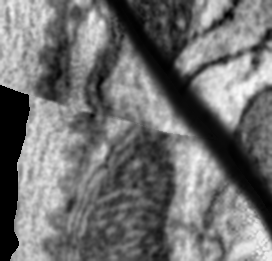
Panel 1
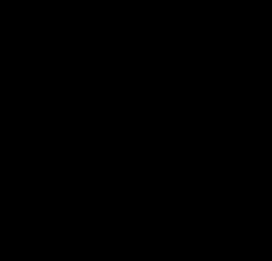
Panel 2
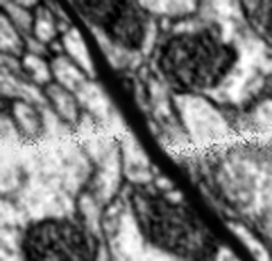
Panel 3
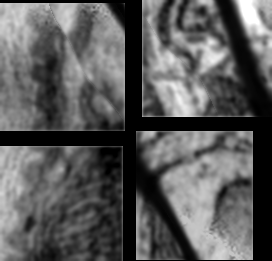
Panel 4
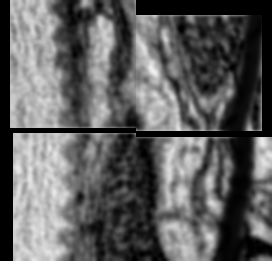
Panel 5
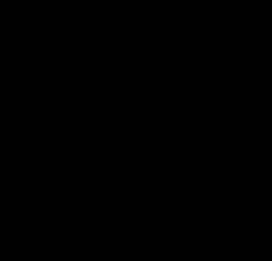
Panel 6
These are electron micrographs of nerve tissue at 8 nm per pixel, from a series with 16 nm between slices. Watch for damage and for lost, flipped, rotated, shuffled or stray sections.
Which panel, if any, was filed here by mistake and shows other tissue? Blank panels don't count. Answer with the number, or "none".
3

